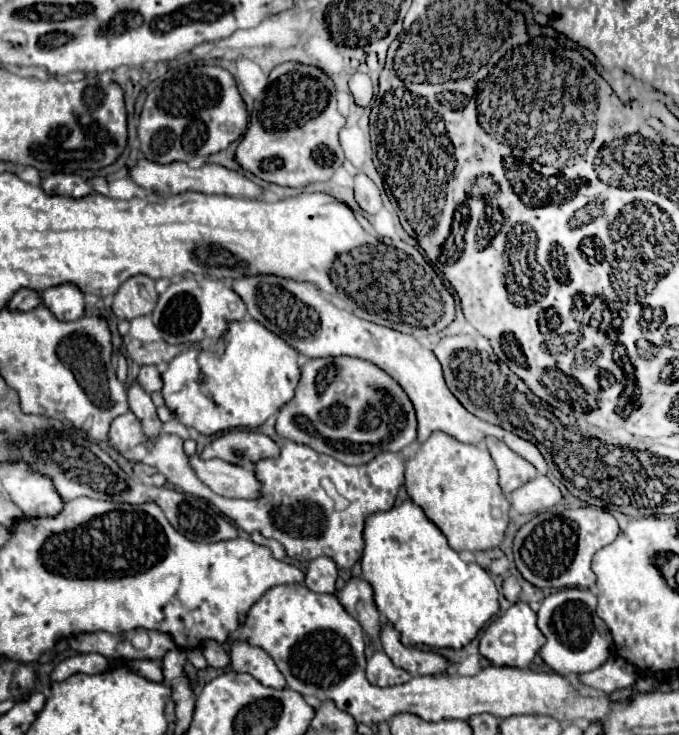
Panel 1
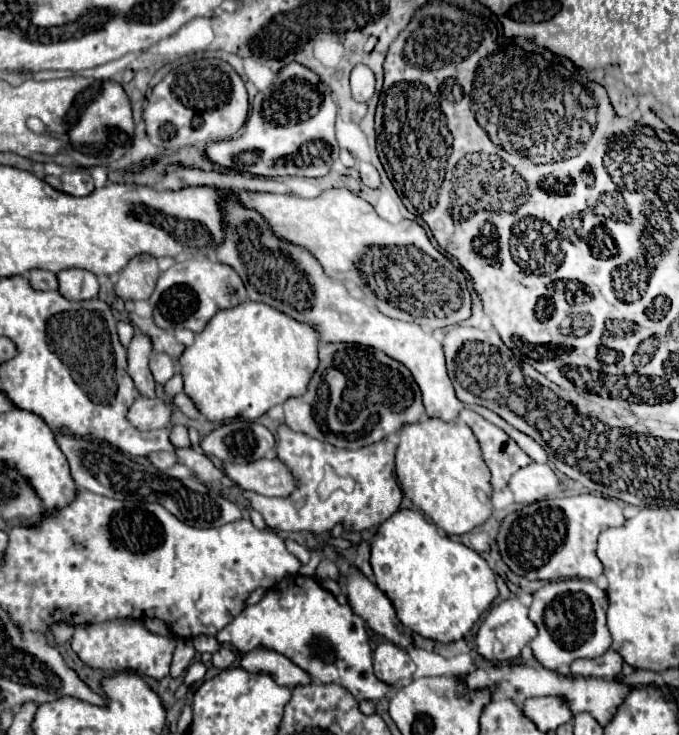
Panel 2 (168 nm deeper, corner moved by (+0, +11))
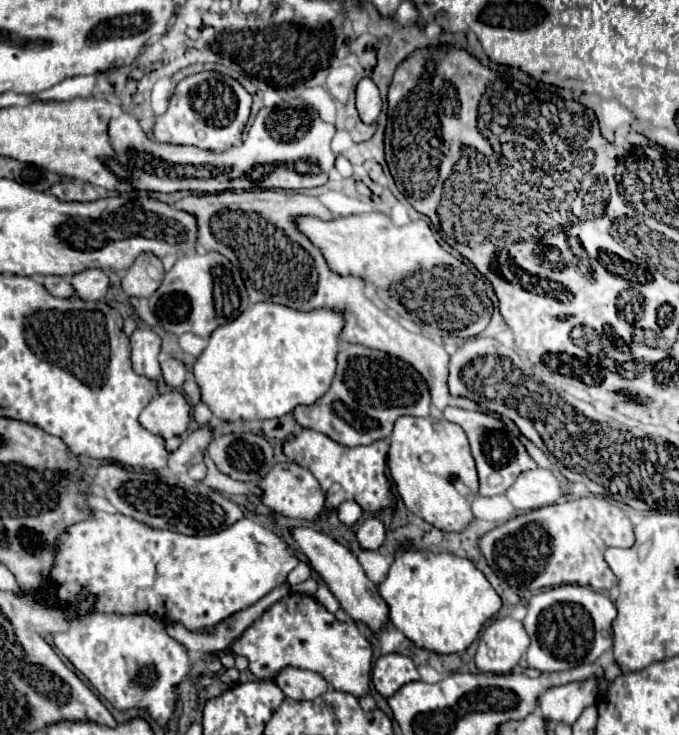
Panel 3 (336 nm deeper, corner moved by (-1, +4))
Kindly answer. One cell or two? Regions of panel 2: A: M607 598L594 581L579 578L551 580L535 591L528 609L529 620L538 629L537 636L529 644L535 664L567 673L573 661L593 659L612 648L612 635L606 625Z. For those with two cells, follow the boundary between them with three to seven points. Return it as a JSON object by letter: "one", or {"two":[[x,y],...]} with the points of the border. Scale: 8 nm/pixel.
{"A":"one"}

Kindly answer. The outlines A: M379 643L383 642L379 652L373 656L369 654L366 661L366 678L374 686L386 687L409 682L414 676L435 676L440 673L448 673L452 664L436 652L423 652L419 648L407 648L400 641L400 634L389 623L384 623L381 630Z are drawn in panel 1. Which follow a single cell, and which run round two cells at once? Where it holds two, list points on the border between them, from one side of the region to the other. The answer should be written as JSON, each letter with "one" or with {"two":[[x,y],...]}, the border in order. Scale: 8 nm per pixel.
{"A":{"two":[[380,649],[396,665],[405,669],[412,676]]}}

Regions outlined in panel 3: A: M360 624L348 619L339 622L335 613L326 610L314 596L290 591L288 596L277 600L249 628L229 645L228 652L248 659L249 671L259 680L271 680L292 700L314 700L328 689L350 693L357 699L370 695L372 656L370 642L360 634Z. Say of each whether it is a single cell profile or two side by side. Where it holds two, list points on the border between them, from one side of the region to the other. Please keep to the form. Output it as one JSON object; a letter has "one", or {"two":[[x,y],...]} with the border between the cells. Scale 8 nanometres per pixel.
{"A":{"two":[[273,678],[285,665],[291,665],[315,671],[330,687]]}}

